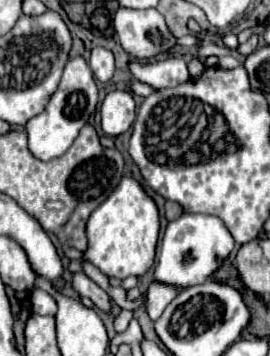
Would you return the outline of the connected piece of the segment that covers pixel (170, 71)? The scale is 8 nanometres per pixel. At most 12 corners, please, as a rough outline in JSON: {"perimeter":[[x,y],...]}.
{"perimeter":[[184,57],[148,63],[130,59],[136,81],[154,89],[190,79]]}

